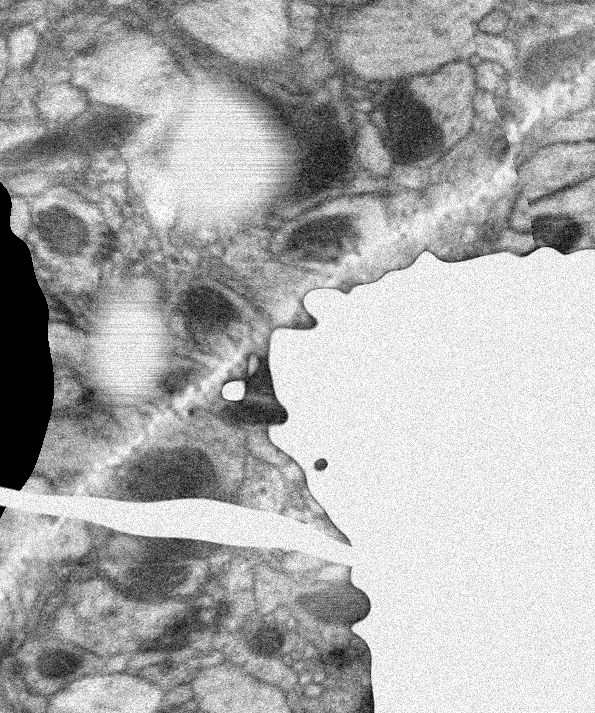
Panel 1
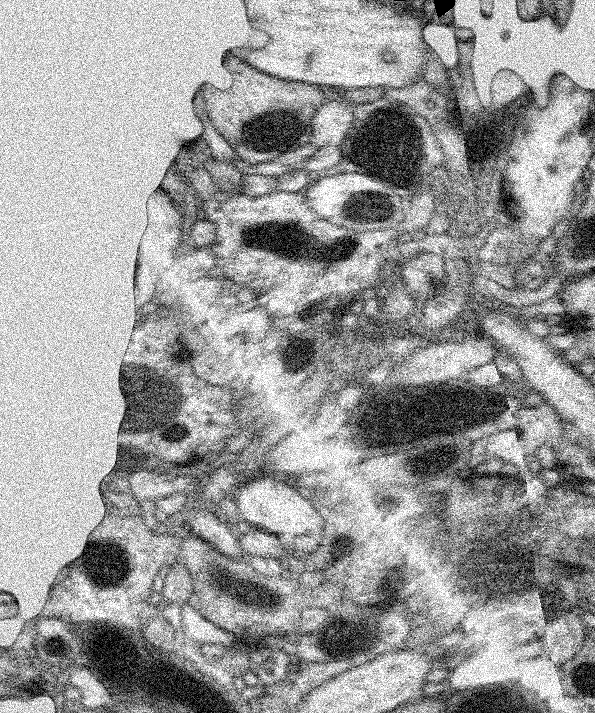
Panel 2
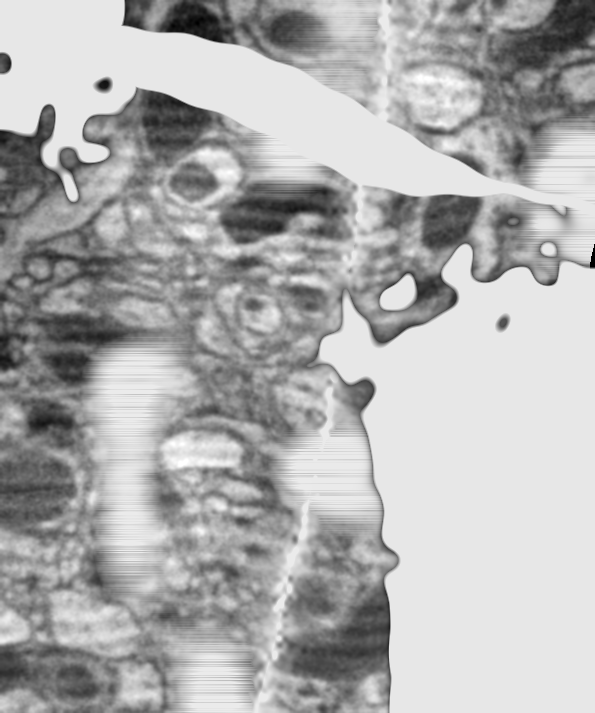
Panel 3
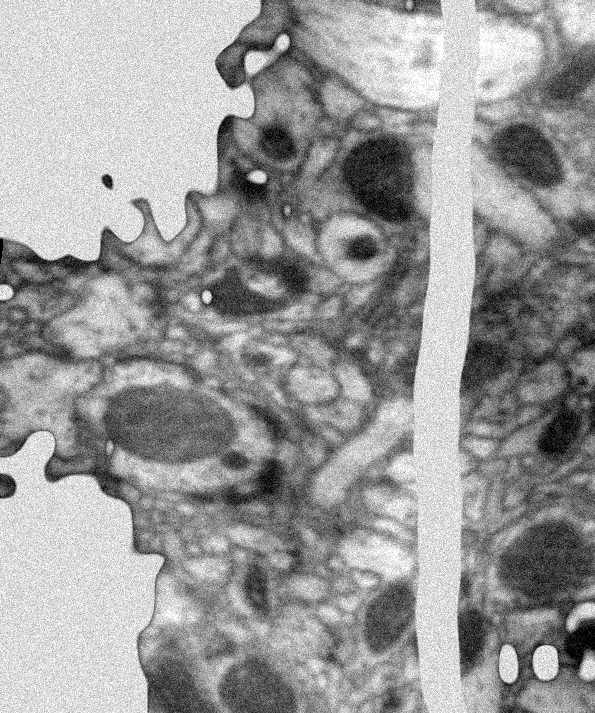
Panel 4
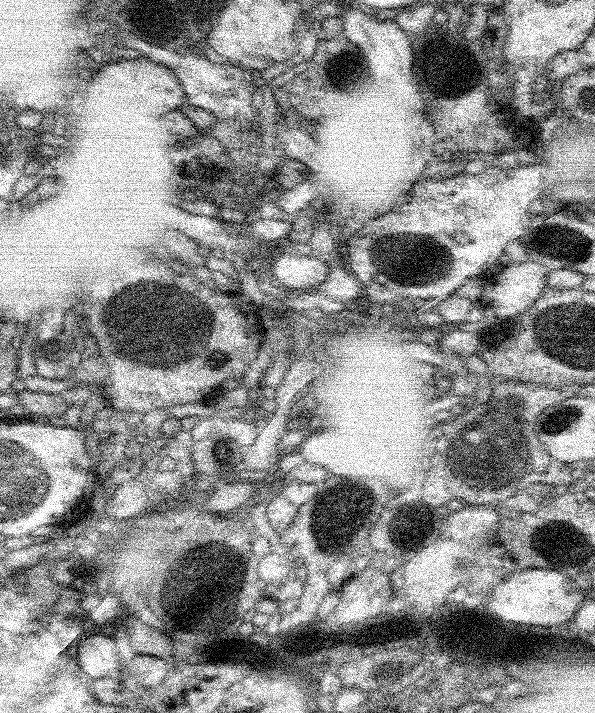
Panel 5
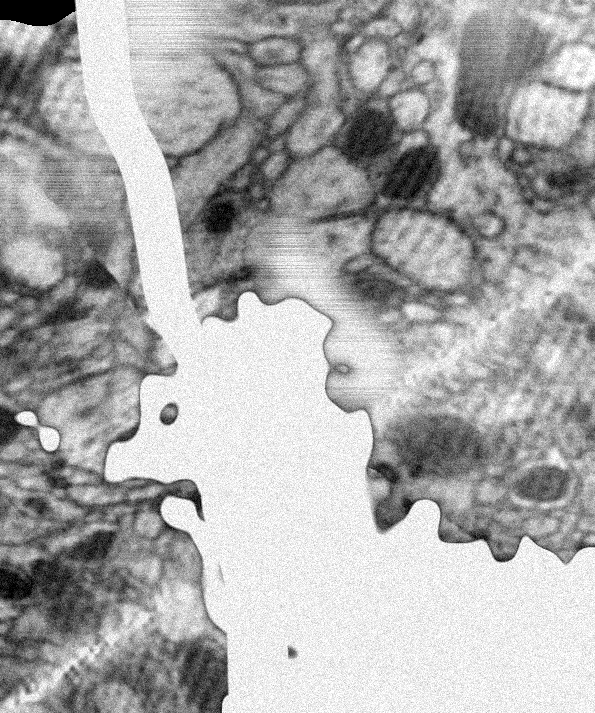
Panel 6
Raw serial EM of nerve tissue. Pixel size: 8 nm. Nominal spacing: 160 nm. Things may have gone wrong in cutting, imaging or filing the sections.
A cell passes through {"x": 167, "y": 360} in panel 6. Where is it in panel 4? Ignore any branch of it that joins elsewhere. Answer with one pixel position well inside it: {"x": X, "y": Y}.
{"x": 353, "y": 249}

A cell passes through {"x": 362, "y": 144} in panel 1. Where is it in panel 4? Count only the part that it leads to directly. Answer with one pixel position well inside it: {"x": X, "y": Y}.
{"x": 337, "y": 99}

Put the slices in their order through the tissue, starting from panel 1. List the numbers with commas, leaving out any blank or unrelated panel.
1, 2, 3, 4, 5, 6

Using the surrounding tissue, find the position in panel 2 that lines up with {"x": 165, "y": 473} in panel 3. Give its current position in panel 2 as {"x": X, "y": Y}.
{"x": 324, "y": 547}

